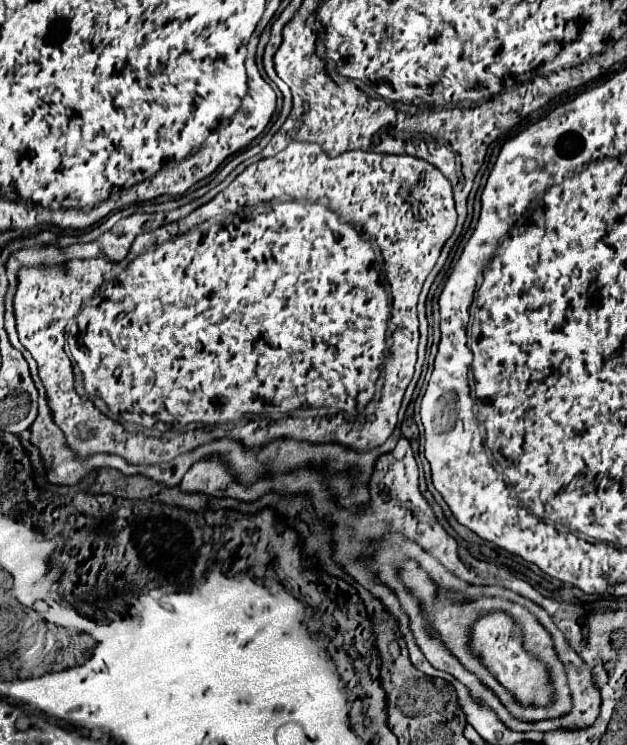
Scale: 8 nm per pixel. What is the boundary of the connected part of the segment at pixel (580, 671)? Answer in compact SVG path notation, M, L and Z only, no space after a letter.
M560 631L550 635L554 641L554 649L558 651L558 657L566 667L566 677L568 677L570 697L572 697L570 713L560 717L556 723L568 729L586 727L598 717L598 707L600 707L600 695L598 695L598 689L592 685L590 667L574 653L574 649L566 643Z

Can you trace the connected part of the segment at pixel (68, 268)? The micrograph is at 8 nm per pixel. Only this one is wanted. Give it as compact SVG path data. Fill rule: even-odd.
M290 143L290 145L288 145L288 147L286 147L286 149L284 149L284 151L280 151L280 153L278 153L278 155L274 155L274 157L268 157L268 159L262 159L262 161L258 161L258 163L252 163L252 165L250 165L250 167L248 167L248 169L244 169L244 171L242 171L242 173L240 173L240 175L238 175L238 177L236 177L236 179L234 179L234 181L232 181L232 183L230 183L230 185L228 185L228 187L226 187L226 189L224 189L224 191L222 191L222 193L220 193L220 195L216 195L216 197L214 197L214 199L212 199L212 201L210 201L210 203L206 203L206 205L202 205L202 207L198 207L198 209L196 209L196 211L192 211L192 213L190 213L190 215L188 215L188 217L184 217L184 219L180 219L180 221L178 221L178 223L170 223L170 225L166 225L166 227L160 227L160 229L158 229L158 231L152 231L152 233L151 233L151 232L149 232L149 233L143 233L143 234L141 234L141 235L139 235L139 236L138 236L138 237L136 237L136 239L135 239L135 240L134 240L134 243L133 243L133 244L132 244L132 246L131 246L131 249L130 249L130 251L129 251L129 253L128 253L128 255L127 255L127 257L126 257L126 259L125 259L125 261L124 261L124 263L112 263L112 261L106 261L106 259L90 259L90 261L72 261L72 263L66 263L66 265L64 265L64 267L60 267L60 269L44 269L44 267L38 267L38 269L26 269L26 267L24 267L24 269L22 269L22 271L20 271L20 273L18 273L18 291L16 291L16 297L14 297L14 311L16 311L16 329L18 329L18 337L20 337L20 343L22 343L22 345L24 345L24 347L26 347L26 349L28 349L28 351L30 351L30 355L32 355L32 357L34 357L34 359L36 359L36 363L38 363L38 373L40 373L40 379L42 379L42 383L44 383L44 387L46 387L46 393L48 393L48 403L50 403L50 409L52 409L52 415L54 415L54 421L56 421L56 423L58 423L58 427L60 427L60 429L62 429L62 431L64 431L64 435L66 435L66 439L68 439L68 445L70 445L70 447L72 447L72 449L74 449L74 451L76 451L76 453L78 453L78 455L90 455L90 453L118 453L118 455L122 455L122 457L124 457L124 459L126 459L126 461L128 461L128 463L136 463L136 465L138 465L138 463L166 463L166 461L170 461L170 459L174 459L174 457L176 457L176 455L180 455L180 453L186 453L186 451L190 451L190 449L194 449L194 447L198 447L198 445L202 445L202 443L206 443L206 441L210 441L210 439L212 439L212 437L220 437L220 435L230 435L230 437L234 437L234 439L240 439L240 441L244 441L244 443L246 443L246 445L254 445L254 443L258 443L258 441L256 441L256 439L266 439L266 441L270 441L270 439L274 439L274 437L294 437L294 439L300 439L300 441L302 441L302 439L306 439L306 441L312 441L312 443L320 443L320 441L340 441L340 443L346 443L346 445L350 445L350 447L354 447L354 449L372 449L372 447L376 447L376 445L382 445L382 443L384 443L384 441L386 441L386 439L388 439L388 437L390 437L390 435L392 435L392 431L394 431L394 427L396 427L396 415L398 415L398 409L400 409L400 407L401 407L401 403L402 403L402 399L403 399L403 396L404 396L404 393L405 393L405 391L406 391L406 388L407 388L407 387L408 387L408 383L410 383L410 379L412 379L412 377L413 377L413 375L414 375L414 372L415 372L415 364L416 364L416 349L418 349L418 343L419 343L419 337L420 337L420 333L419 333L419 330L418 330L418 328L419 328L419 320L418 320L418 313L417 313L417 303L418 303L418 297L419 297L419 295L420 295L420 291L422 291L422 285L424 285L424 281L426 281L426 277L428 277L428 273L430 273L430 271L432 271L432 267L434 267L434 265L436 265L436 259L438 259L438 257L440 257L440 253L430 253L430 251L440 251L440 249L442 249L442 247L444 247L444 243L446 243L446 241L448 241L448 237L450 237L450 235L452 235L452 233L454 233L454 227L456 227L456 207L454 207L454 197L452 197L452 185L450 185L450 181L448 181L448 179L446 179L446 177L444 177L444 175L442 175L442 173L440 173L440 171L438 171L438 169L436 169L436 167L434 167L434 165L430 165L430 163L428 163L428 161L422 161L422 159L418 159L418 157L408 157L408 155L386 155L386 153L372 153L372 151L346 151L346 153L342 153L342 155L338 155L338 157L334 157L334 159L332 159L332 157L326 157L326 153L324 153L324 151L322 151L322 149L320 149L320 147L318 147L318 145L314 145L314 143ZM368 235L369 235L369 236L370 236L370 237L371 237L371 238L373 238L373 237L374 237L374 241L378 241L378 247L380 247L380 251L382 251L382 257L384 257L384 267L382 267L382 259L380 259L380 257L378 257L378 249L374 249L374 247L376 247L376 245L374 245L374 241L370 241L370 237L368 237ZM382 273L384 273L384 274L385 274L385 279L386 279L386 281L387 281L387 282L390 282L390 284L389 284L389 287L390 287L390 290L391 290L391 297L392 297L392 300L391 300L391 307L390 307L390 303L389 303L389 300L388 300L388 299L386 299L386 291L385 291L385 288L384 288L384 285L383 285L383 284L382 284L382 283L380 283L380 277L382 277ZM390 313L391 313L391 316L398 316L398 317L401 317L401 318L402 318L402 320L399 320L399 321L398 321L398 323L397 323L397 322L396 322L396 321L395 321L395 324L396 324L396 326L397 326L397 328L398 328L398 329L396 329L396 331L394 331L394 333L392 333L392 351L390 351L390 355L388 355L388 357L386 357L386 359L384 359L384 347L386 347L386 321L388 321L388 320L389 320L389 318L390 318ZM66 323L68 323L68 325L76 325L76 335L74 335L74 337L78 337L78 347L76 347L76 351L78 351L78 355L74 355L74 359L76 359L76 357L78 357L78 359L76 359L76 363L78 363L78 367L80 367L80 371L82 371L82 375L84 375L84 385L86 385L86 391L88 391L88 395L96 395L96 397L100 397L100 399L102 399L102 401L104 401L104 403L106 403L106 405L108 405L108 409L110 409L110 411L112 411L112 419L116 419L116 421L122 421L122 423L134 423L134 425L140 425L140 427L152 427L152 425L154 425L154 423L156 423L156 419L154 419L154 415L156 415L156 413L162 413L162 421L164 421L164 423L176 423L176 421L178 421L178 417L184 417L184 425L188 425L188 423L196 423L196 425L206 425L206 427L208 427L208 425L214 425L214 423L220 423L220 421L232 421L232 423L244 423L244 421L246 421L246 419L248 419L248 417L250 417L250 415L258 415L258 413L264 413L264 411L266 411L266 409L268 409L268 407L272 407L272 411L278 411L278 413L282 413L282 415L290 415L290 413L292 413L292 411L294 411L294 409L296 409L296 411L298 411L298 409L302 409L302 407L330 407L330 411L344 411L344 413L354 413L354 409L356 409L356 403L360 403L360 401L362 401L362 405L364 405L364 403L368 403L368 401L370 401L370 399L372 399L372 395L374 395L374 383L376 383L376 379L378 379L378 375L380 375L380 365L382 365L382 359L384 359L384 387L382 387L382 397L380 397L380 399L378 399L378 401L376 401L376 411L374 411L374 415L372 415L372 419L362 419L362 421L354 421L354 419L350 419L350 421L348 421L348 419L346 419L346 417L344 417L344 415L342 415L342 413L338 413L338 415L334 415L334 417L322 417L322 419L314 419L314 417L308 417L308 415L294 415L294 417L282 417L282 419L276 419L276 421L270 421L270 419L264 419L264 417L254 417L254 419L252 419L252 421L248 421L248 423L244 423L244 425L238 425L238 427L236 427L236 425L220 425L220 427L216 427L216 425L214 425L214 427L210 427L210 429L208 429L208 431L200 431L200 429L192 429L192 431L184 431L184 433L176 433L176 435L172 435L172 437L146 437L146 435L144 435L144 433L140 433L140 431L126 431L126 429L122 429L122 425L120 425L120 423L116 423L116 421L112 421L112 419L110 419L110 417L108 417L108 415L104 415L104 413L102 413L102 411L100 411L100 409L98 409L98 407L96 407L96 405L94 405L94 403L92 403L92 401L88 401L88 399L82 399L82 397L80 397L80 395L78 395L78 391L76 391L76 389L74 389L74 367L72 367L72 363L70 363L70 359L68 359L68 355L66 355L66 352L65 352L65 349L64 349L64 346L65 346L65 342L66 342L66 338L65 338L65 332L64 332L64 331L65 331L65 327L66 327Z

